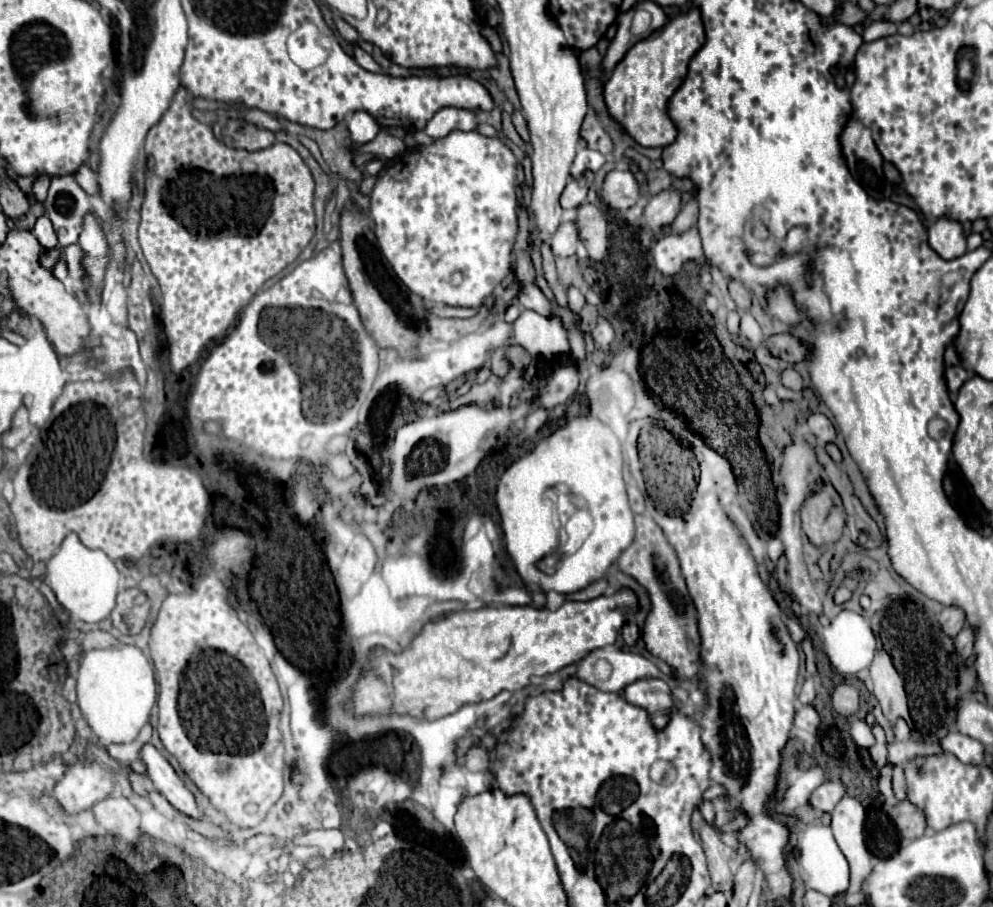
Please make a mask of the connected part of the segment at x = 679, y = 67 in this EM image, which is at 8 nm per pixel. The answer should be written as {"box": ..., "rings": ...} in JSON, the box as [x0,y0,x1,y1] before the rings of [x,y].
{"box":[605,7,703,147],"rings":[[[699,7],[677,13],[659,31],[637,41],[617,63],[615,73],[605,83],[605,103],[625,131],[643,147],[665,147],[675,141],[675,125],[667,115],[667,103],[687,75],[691,57],[703,47],[703,21]]]}

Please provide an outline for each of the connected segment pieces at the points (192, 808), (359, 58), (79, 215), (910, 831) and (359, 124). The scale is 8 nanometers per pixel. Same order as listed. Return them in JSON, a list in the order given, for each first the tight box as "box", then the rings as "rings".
[{"box":[141,745,201,819],"rings":[[[153,745],[143,747],[141,759],[147,765],[147,775],[149,775],[151,783],[153,783],[153,787],[159,793],[163,793],[163,797],[179,813],[183,813],[183,815],[187,815],[191,819],[199,819],[201,811],[199,811],[199,805],[197,805],[197,799],[191,793],[191,789],[177,777],[171,763]]]},{"box":[355,47,381,73],"rings":[[[355,47],[355,61],[357,61],[365,71],[371,71],[371,73],[379,73],[379,71],[381,71],[381,67],[375,63],[375,59],[373,59],[369,53],[361,51],[359,47]]]},{"box":[45,175,97,249],"rings":[[[71,175],[51,179],[45,209],[55,227],[61,249],[69,243],[77,243],[79,231],[83,231],[83,215],[97,215],[91,197],[77,185]]]},{"box":[893,801,927,839],"rings":[[[911,801],[897,803],[893,813],[895,813],[895,825],[899,827],[903,837],[917,839],[927,831],[927,821],[923,811],[919,811],[919,807],[915,807]]]},{"box":[349,111,379,145],"rings":[[[355,111],[349,117],[349,131],[351,131],[353,143],[361,145],[361,143],[373,141],[377,137],[379,125],[375,123],[375,119],[367,111]]]}]

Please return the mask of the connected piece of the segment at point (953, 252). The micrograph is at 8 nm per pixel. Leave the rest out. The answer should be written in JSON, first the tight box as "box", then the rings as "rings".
{"box":[929,217,967,259],"rings":[[[939,217],[929,225],[929,245],[943,259],[955,259],[967,251],[967,241],[959,221],[949,217]]]}

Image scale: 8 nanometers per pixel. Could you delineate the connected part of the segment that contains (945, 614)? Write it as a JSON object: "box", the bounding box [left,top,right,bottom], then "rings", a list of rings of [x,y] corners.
{"box":[939,605,967,637],"rings":[[[949,605],[949,607],[943,607],[943,611],[939,613],[939,623],[943,627],[943,631],[951,637],[955,637],[963,627],[965,627],[965,621],[967,621],[967,615],[963,609],[955,607],[955,605]]]}

